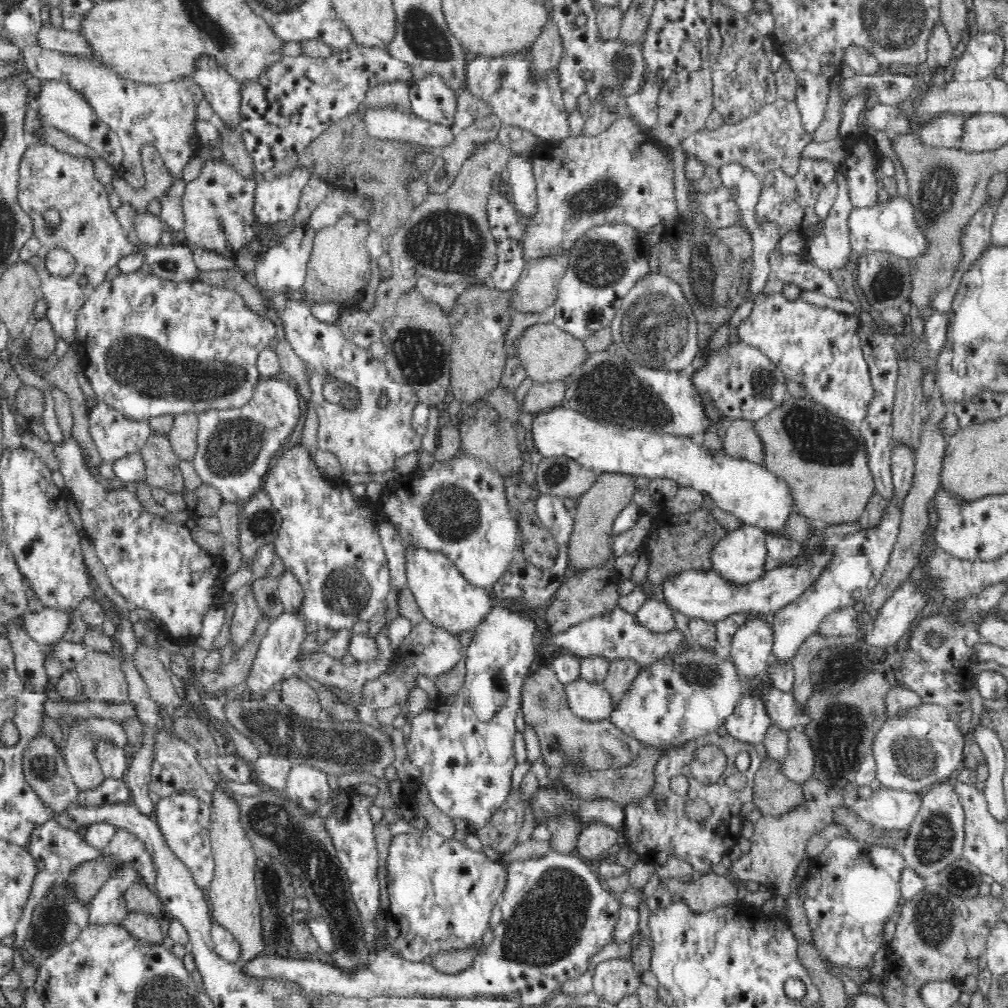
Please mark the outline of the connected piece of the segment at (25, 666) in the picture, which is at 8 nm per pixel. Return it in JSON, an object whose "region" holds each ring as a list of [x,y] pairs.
{"region":[[[22,615],[1,625],[1,633],[10,642],[15,655],[15,668],[20,679],[36,693],[45,693],[50,682],[44,673],[45,647],[33,640],[22,623]]]}

